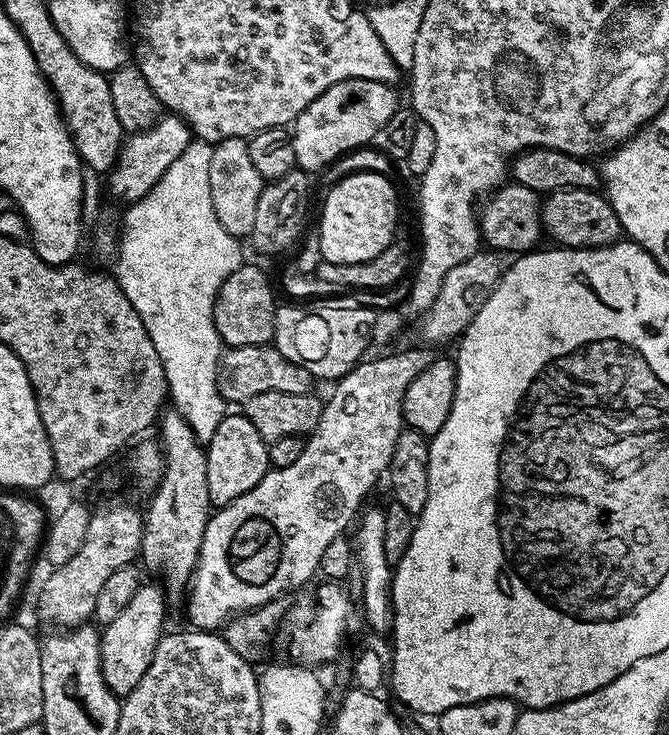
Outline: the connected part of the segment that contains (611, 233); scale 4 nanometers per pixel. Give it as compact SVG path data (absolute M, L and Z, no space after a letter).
M567 188L547 193L542 200L540 223L543 231L547 235L549 232L561 248L605 248L622 236L618 214L607 195L591 188Z

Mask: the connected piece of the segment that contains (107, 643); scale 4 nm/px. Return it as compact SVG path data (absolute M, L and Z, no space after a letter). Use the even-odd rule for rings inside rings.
M141 583L138 594L130 601L130 606L114 618L114 622L103 625L100 637L100 657L102 658L102 678L106 678L106 686L121 698L129 696L142 682L142 674L150 666L154 658L154 650L158 646L164 628L164 608L166 609L166 593L159 583Z

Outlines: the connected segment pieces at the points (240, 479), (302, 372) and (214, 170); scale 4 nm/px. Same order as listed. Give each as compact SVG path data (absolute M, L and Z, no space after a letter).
M226 414L222 422L218 422L218 430L214 430L214 438L206 446L206 486L210 490L210 502L217 509L225 508L234 498L242 498L246 490L254 490L258 482L269 472L269 441L254 430L254 422L242 414Z
M259 344L258 346L242 346L241 348L228 348L221 355L216 370L218 390L226 402L243 402L254 398L254 394L277 392L278 394L306 394L312 392L314 378L306 366L298 366L298 362L290 362L286 354L282 354L272 344Z
M247 139L224 140L215 145L210 158L210 198L214 198L214 214L226 229L237 238L251 237L254 217L258 210L258 194L262 194L265 180L250 159Z

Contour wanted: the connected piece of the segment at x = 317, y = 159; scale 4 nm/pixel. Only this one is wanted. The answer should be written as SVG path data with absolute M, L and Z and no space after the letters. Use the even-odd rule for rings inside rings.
M347 80L330 86L294 121L291 133L297 165L305 173L313 174L343 152L352 152L363 144L371 145L378 130L390 122L390 114L397 110L396 91L391 84L369 80Z

